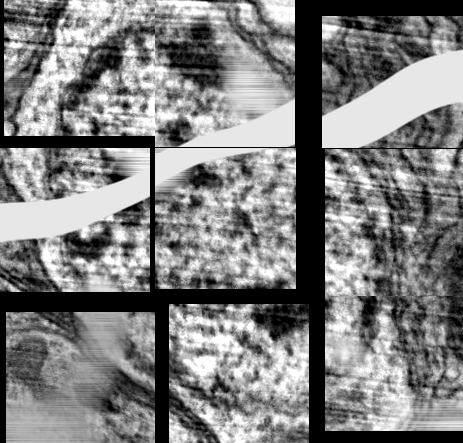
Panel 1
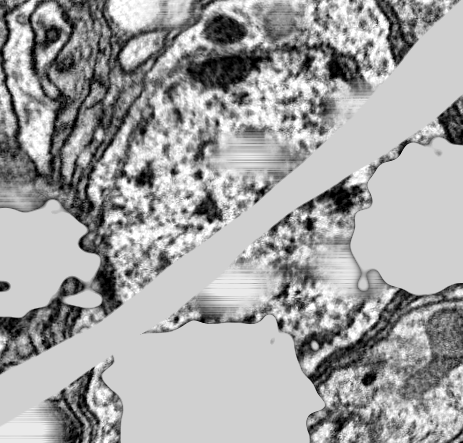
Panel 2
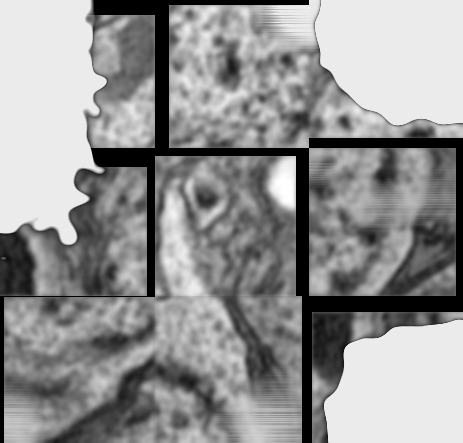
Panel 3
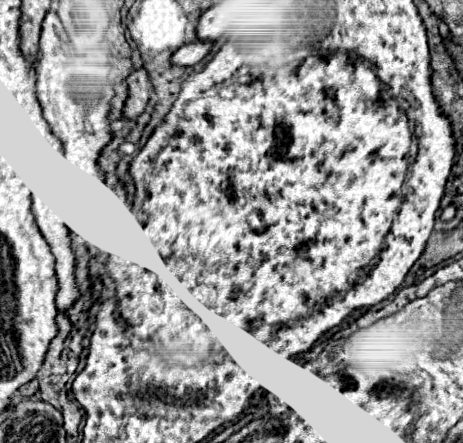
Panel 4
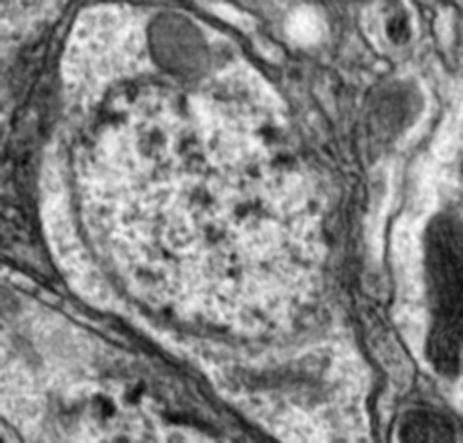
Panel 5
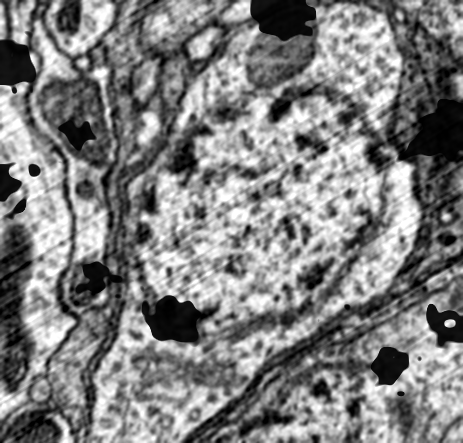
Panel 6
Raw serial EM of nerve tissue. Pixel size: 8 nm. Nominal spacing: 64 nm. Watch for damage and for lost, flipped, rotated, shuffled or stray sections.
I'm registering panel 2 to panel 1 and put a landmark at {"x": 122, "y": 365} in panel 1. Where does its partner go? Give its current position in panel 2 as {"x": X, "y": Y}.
{"x": 358, "y": 335}

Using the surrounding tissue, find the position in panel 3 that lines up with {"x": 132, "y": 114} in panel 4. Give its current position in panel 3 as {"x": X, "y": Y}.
{"x": 258, "y": 285}

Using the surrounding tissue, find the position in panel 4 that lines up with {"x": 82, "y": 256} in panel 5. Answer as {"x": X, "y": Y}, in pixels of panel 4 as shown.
{"x": 388, "y": 248}

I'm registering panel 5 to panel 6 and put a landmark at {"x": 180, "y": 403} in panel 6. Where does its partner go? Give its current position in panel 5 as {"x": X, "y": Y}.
{"x": 282, "y": 403}

